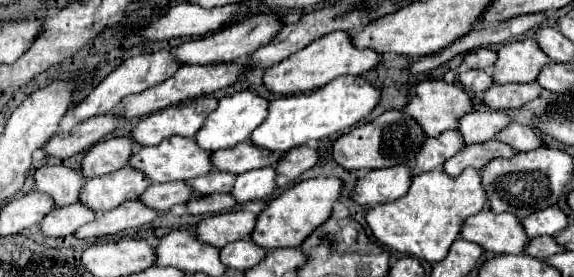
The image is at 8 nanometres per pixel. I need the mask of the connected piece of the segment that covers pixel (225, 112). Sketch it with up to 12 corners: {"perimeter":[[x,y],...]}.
{"perimeter":[[249,90],[219,100],[195,134],[207,152],[233,148],[265,120]]}

